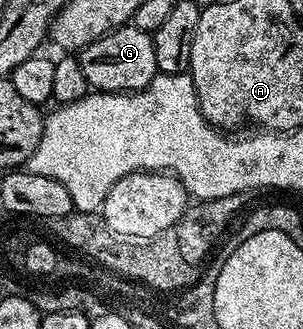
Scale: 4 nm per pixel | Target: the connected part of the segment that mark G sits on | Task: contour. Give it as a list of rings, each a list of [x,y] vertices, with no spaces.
[[[132,26],[113,28],[87,48],[81,49],[77,53],[76,59],[80,62],[80,70],[84,70],[87,85],[95,92],[139,92],[150,85],[154,76],[159,75],[153,35],[144,30],[136,30]]]

